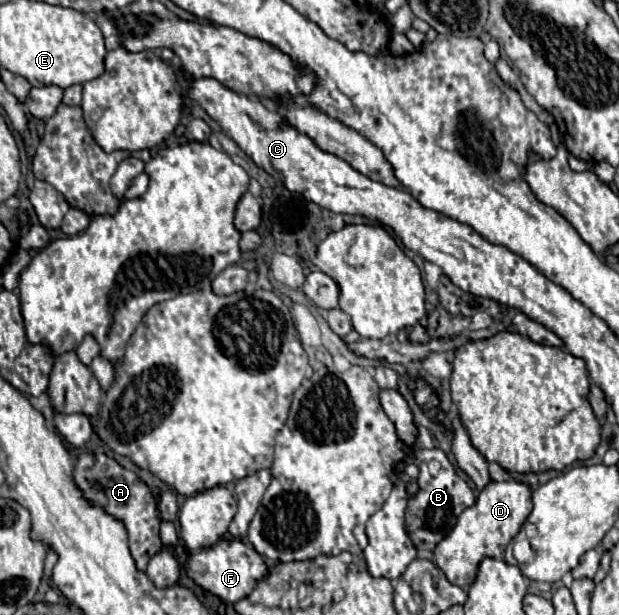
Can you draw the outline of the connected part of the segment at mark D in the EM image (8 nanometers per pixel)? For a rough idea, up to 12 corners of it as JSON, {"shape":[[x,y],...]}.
{"shape":[[518,480],[488,482],[434,548],[468,590],[484,556],[504,558],[530,510]]}

